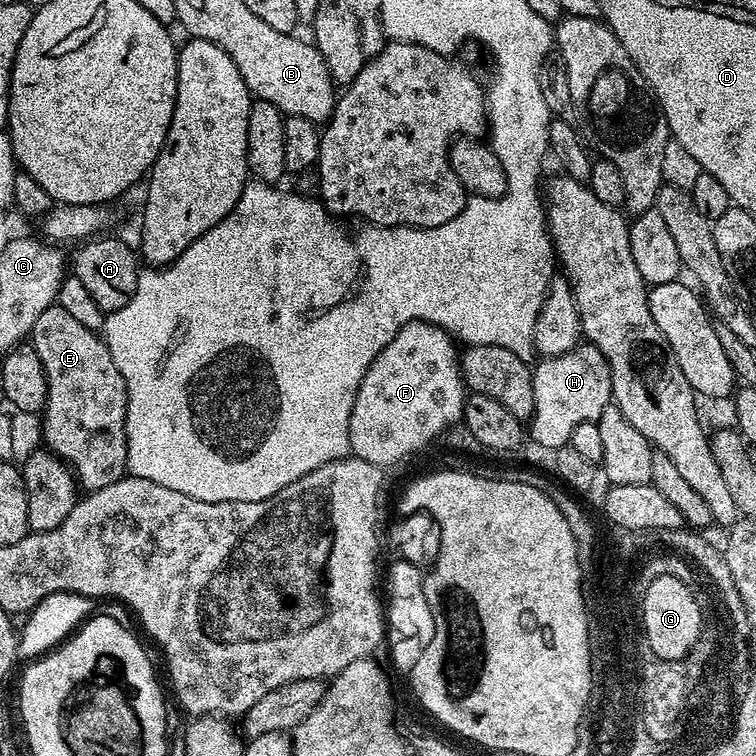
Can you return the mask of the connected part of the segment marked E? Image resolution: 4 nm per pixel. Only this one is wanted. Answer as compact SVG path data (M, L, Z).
M53 306L34 322L30 343L38 358L42 358L42 370L46 370L48 397L42 419L47 451L71 468L77 485L85 493L118 482L126 475L128 467L128 395L126 382L122 374L118 374L118 366L114 366L103 335L86 330L69 312Z

